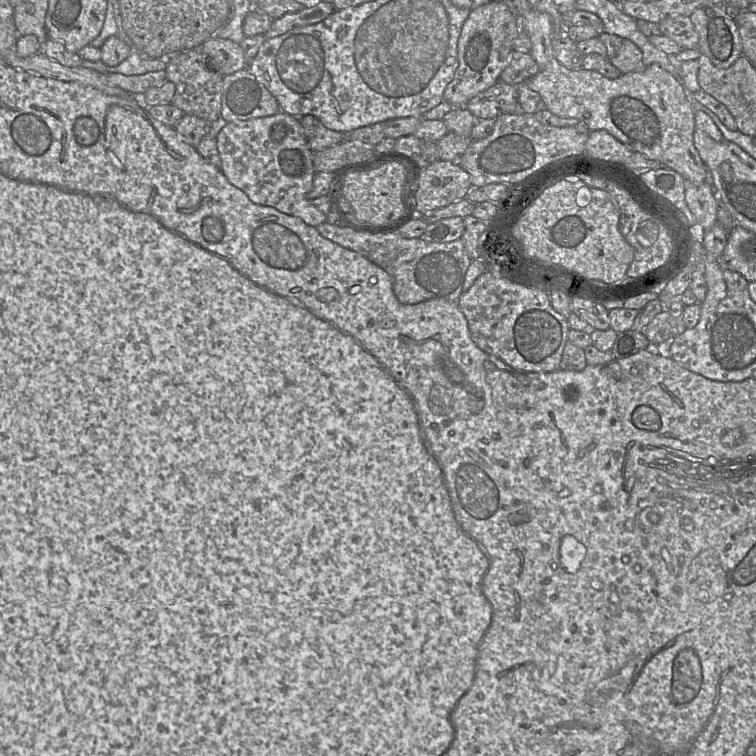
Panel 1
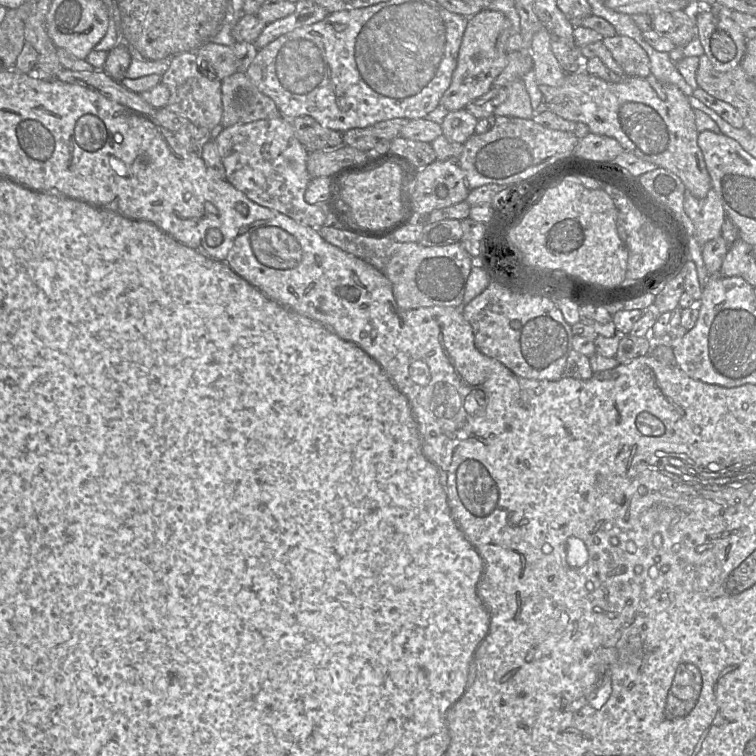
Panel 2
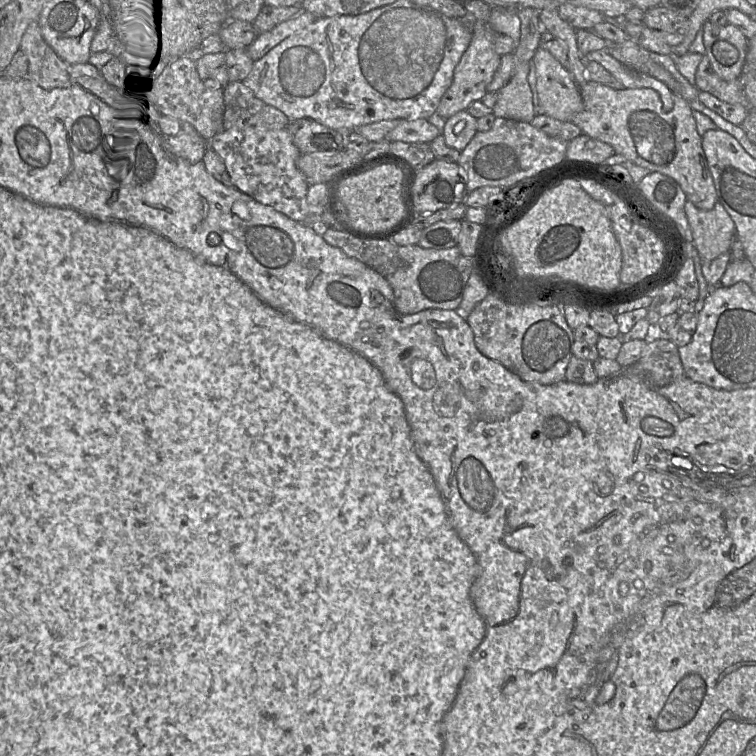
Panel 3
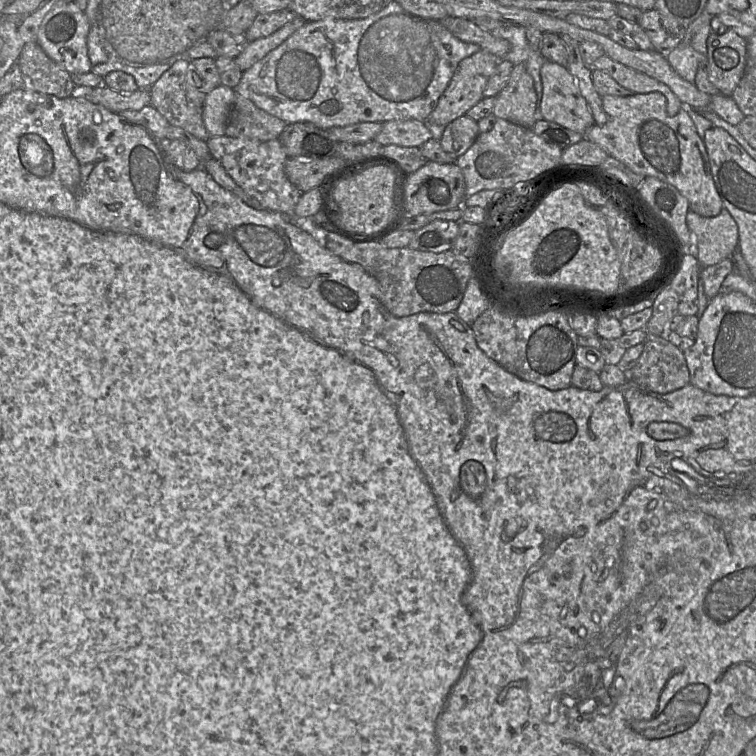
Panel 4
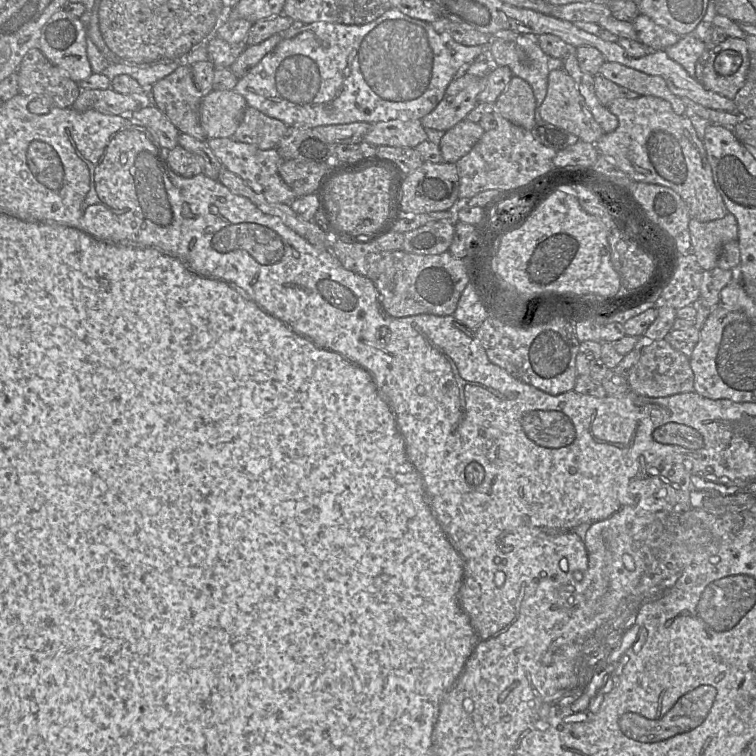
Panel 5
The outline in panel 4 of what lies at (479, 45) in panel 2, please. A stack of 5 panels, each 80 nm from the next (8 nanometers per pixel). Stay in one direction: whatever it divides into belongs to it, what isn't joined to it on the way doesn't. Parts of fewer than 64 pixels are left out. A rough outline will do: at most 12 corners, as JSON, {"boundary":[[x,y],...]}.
{"boundary":[[463,59],[427,120],[447,126],[484,98],[498,59]]}

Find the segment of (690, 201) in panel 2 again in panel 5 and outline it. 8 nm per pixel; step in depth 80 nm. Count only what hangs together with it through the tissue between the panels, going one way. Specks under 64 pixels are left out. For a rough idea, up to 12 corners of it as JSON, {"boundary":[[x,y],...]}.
{"boundary":[[730,212],[710,222],[691,218],[692,253],[703,270],[716,267],[722,246],[738,240]]}

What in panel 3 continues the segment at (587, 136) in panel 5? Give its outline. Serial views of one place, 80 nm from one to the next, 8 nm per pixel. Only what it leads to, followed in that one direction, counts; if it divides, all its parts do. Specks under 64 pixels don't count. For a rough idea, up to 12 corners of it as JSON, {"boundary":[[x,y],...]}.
{"boundary":[[542,47],[533,64],[544,114],[584,109],[571,73]]}

